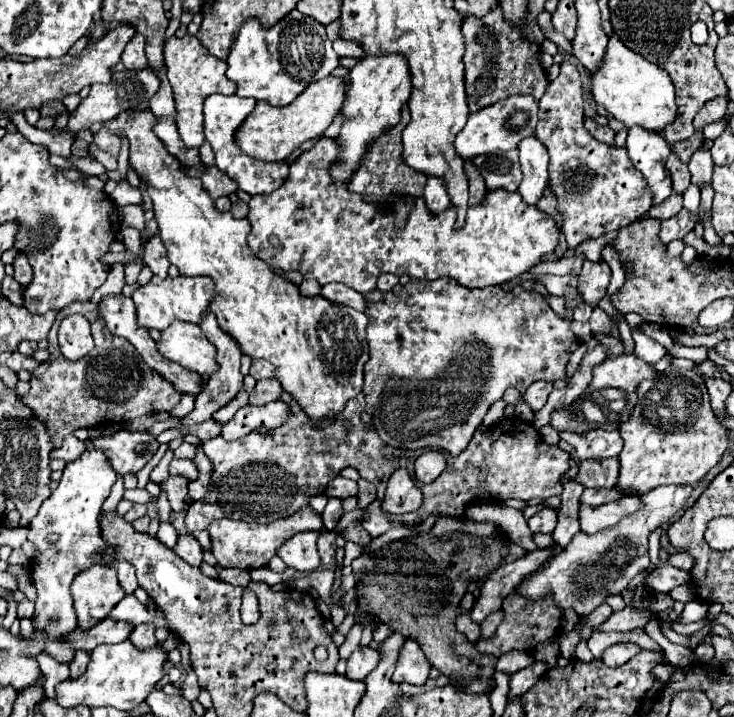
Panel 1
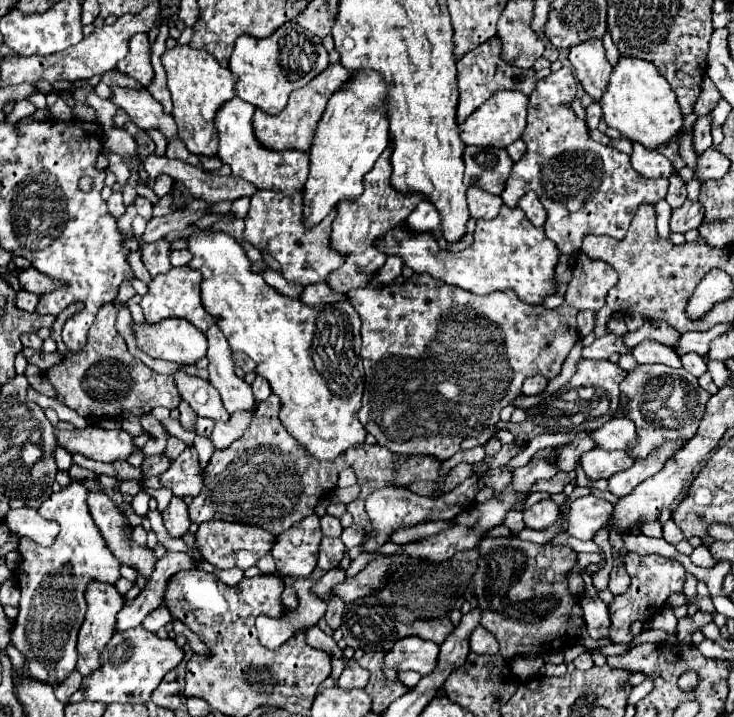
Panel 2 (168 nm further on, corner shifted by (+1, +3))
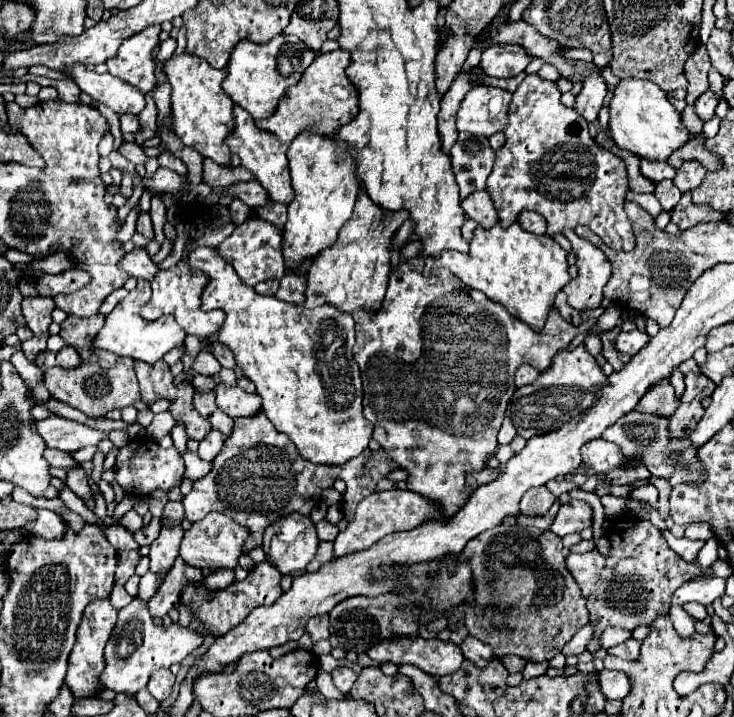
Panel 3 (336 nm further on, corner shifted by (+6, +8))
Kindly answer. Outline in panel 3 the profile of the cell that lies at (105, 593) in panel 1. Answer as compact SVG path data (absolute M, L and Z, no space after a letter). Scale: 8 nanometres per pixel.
M110 600L94 602L86 608L86 614L78 626L78 638L76 638L74 650L68 660L68 672L66 672L66 680L64 680L64 684L68 686L68 690L72 692L74 698L92 698L104 690L104 686L100 684L98 678L106 666L104 664L104 646L116 624L116 614L118 612L110 606Z

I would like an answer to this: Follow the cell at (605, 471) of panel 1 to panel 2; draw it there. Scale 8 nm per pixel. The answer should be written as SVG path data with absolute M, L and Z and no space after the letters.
M599 447L581 455L581 467L591 481L609 479L611 475L625 471L633 465L627 451L603 451Z

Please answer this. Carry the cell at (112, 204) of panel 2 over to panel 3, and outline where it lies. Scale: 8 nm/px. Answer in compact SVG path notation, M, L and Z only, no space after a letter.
M134 248L132 252L124 254L124 258L118 262L118 266L128 272L132 278L142 278L142 280L152 280L158 272L158 266L150 260L144 248Z

